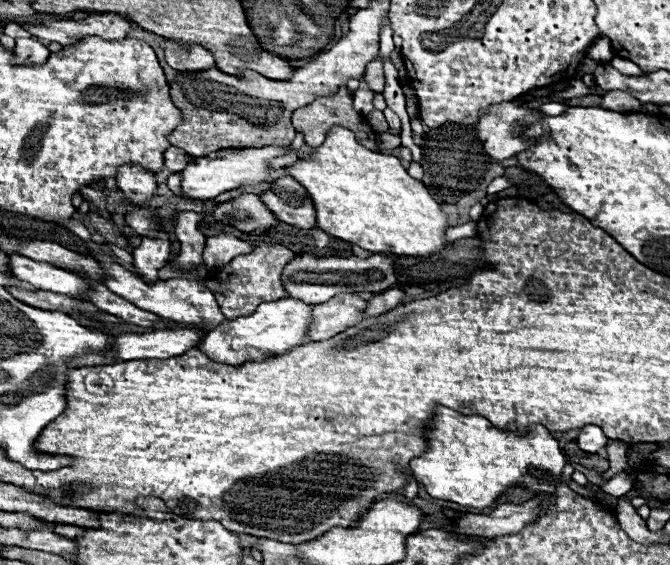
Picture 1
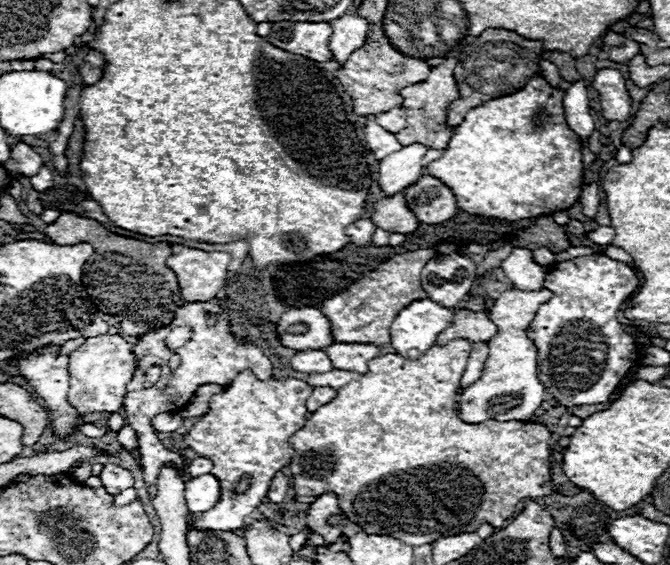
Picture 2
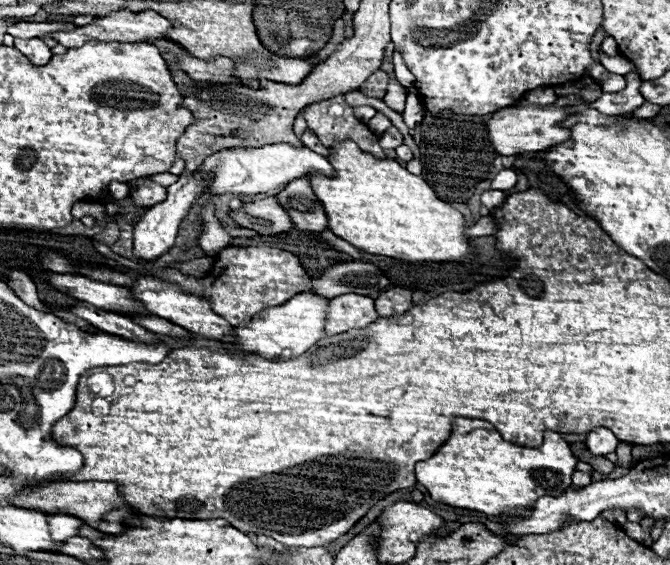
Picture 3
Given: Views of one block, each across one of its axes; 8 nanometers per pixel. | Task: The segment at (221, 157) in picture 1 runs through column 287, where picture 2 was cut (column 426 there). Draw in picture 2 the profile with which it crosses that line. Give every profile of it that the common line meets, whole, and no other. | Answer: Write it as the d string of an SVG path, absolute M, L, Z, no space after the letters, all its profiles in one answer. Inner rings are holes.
M412 144L412 146L404 146L402 150L386 156L384 160L380 160L380 168L378 168L378 182L380 188L394 196L402 190L406 190L408 186L416 184L422 176L422 158L428 152L428 148L424 144Z

